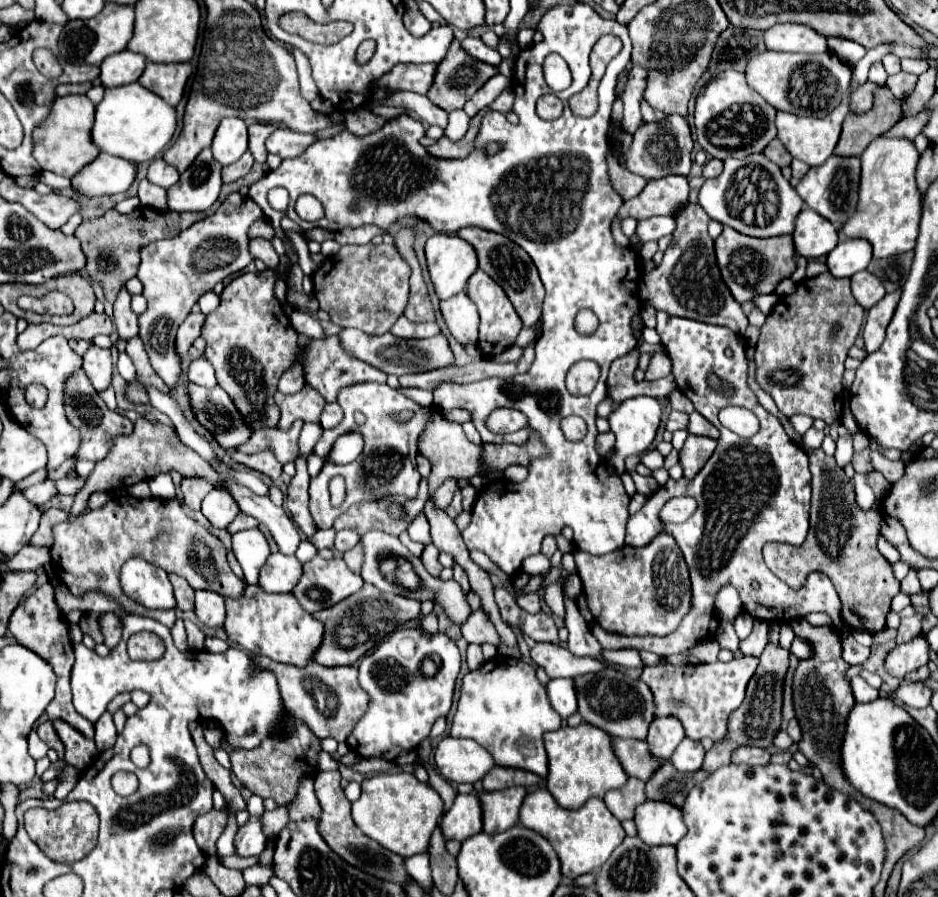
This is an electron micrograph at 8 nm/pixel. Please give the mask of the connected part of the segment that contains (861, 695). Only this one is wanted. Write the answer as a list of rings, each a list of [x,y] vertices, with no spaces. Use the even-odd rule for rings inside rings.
[[[853,677],[851,687],[853,687],[853,695],[859,703],[867,703],[867,701],[873,701],[879,697],[879,691],[873,689],[871,685],[867,685],[861,677]]]

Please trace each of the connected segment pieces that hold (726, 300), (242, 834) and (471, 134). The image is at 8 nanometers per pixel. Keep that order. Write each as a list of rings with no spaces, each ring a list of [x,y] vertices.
[[[691,205],[691,217],[687,215],[679,217],[673,243],[665,251],[661,265],[651,273],[643,275],[641,301],[643,305],[651,305],[675,317],[687,317],[687,319],[695,319],[711,325],[723,325],[733,329],[739,335],[745,333],[747,317],[721,279],[717,261],[715,261],[713,239],[707,235],[705,211],[699,205]]]
[[[253,795],[247,803],[247,811],[249,811],[249,821],[239,829],[239,833],[235,837],[237,855],[241,855],[241,857],[259,855],[267,843],[267,837],[263,833],[263,823],[261,823],[261,817],[265,813],[263,799],[259,795]]]
[[[479,113],[479,115],[475,115],[471,119],[469,131],[467,131],[467,135],[461,141],[447,141],[445,137],[441,137],[437,143],[427,147],[427,153],[437,157],[437,159],[465,159],[475,149],[475,137],[479,133],[483,115],[485,113]]]

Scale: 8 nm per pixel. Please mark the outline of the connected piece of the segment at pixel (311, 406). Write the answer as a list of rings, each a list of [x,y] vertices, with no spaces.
[[[305,387],[299,393],[293,393],[293,395],[285,395],[285,393],[277,391],[275,403],[281,409],[281,421],[277,425],[279,429],[291,427],[291,423],[295,419],[319,423],[319,415],[325,407],[323,397],[319,397],[319,393],[315,393],[311,387]]]

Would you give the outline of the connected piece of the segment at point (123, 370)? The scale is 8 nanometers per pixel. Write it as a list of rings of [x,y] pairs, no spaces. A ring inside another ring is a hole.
[[[119,353],[117,369],[125,381],[135,381],[135,365],[127,353]]]

